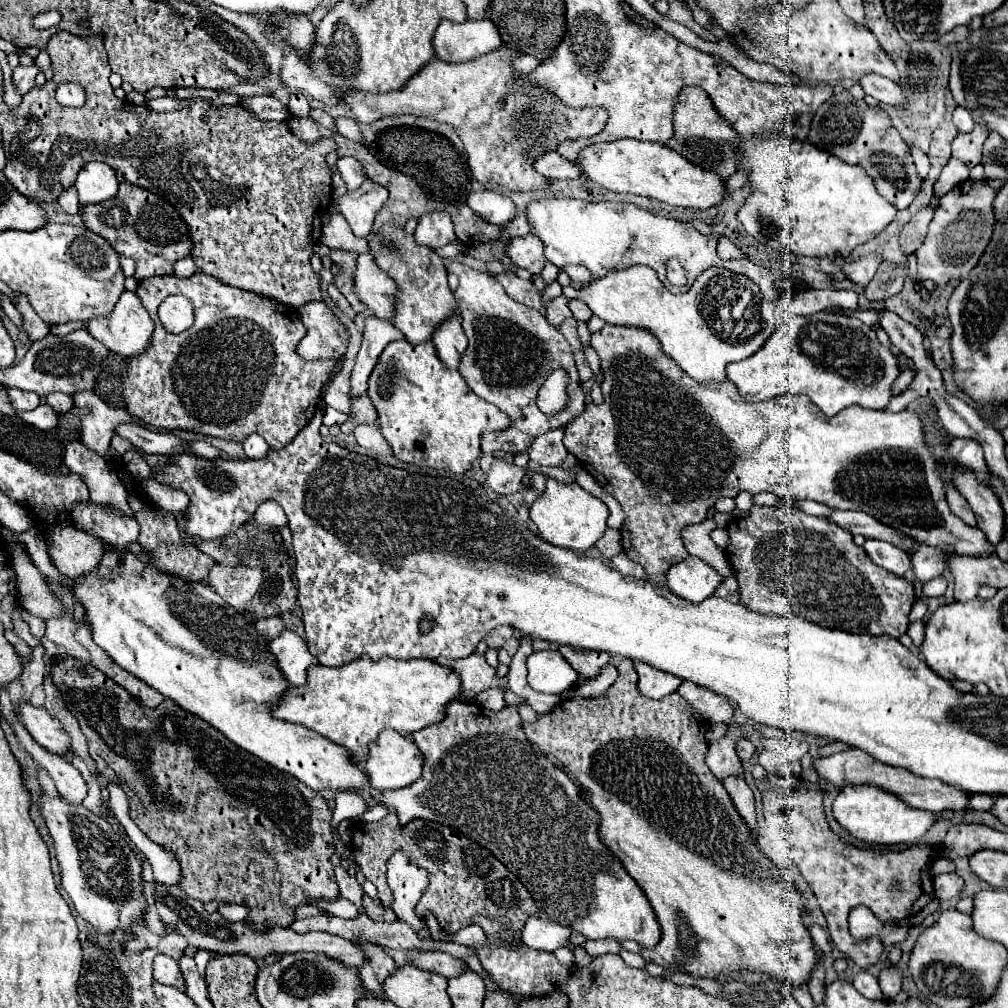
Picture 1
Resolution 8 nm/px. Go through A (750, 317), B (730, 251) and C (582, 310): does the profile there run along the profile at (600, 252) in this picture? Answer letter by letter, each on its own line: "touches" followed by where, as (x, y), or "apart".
A: touches (743, 275)
B: touches (721, 257)
C: apart

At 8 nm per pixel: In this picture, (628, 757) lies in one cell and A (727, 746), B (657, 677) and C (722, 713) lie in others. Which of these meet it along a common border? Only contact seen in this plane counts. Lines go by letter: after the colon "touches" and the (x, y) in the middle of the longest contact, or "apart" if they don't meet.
A: touches (709, 768)
B: touches (642, 693)
C: touches (693, 707)

